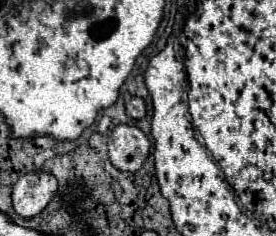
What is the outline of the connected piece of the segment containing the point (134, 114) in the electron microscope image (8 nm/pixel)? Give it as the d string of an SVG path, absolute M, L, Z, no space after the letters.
M132 96L128 102L126 102L126 114L134 120L140 120L144 118L146 114L146 106L144 106L144 100L138 98L138 96Z

